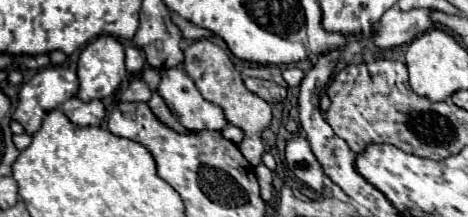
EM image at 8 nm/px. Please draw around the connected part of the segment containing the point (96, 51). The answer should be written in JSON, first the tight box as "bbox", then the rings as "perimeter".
{"bbox":[78,36,124,102],"perimeter":[[[98,36],[78,58],[78,98],[82,102],[106,98],[116,92],[124,76],[124,46],[114,36]]]}

